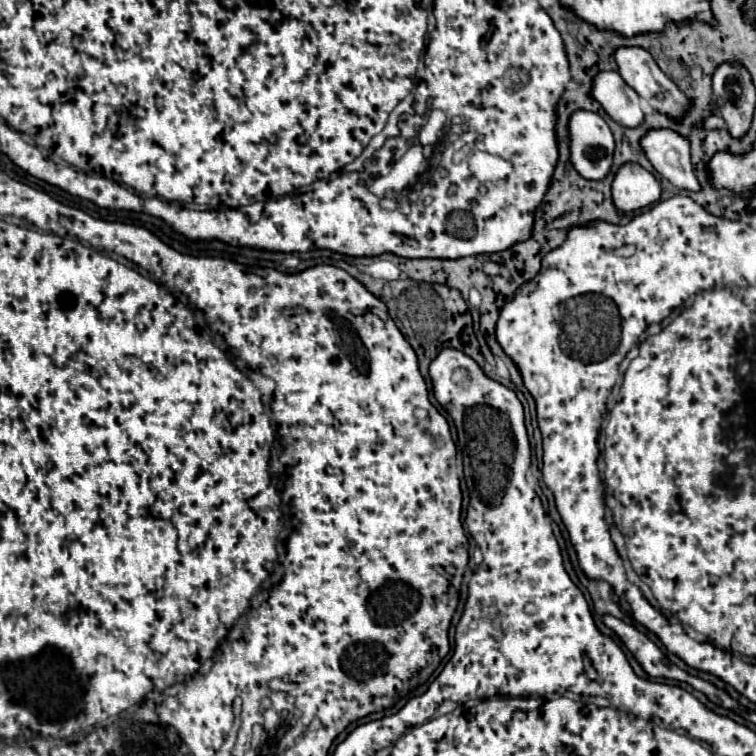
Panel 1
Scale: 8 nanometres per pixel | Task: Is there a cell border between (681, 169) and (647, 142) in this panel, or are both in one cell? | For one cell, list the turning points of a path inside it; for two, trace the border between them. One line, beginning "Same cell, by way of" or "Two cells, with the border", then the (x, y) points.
Same cell, by way of (672, 171)

